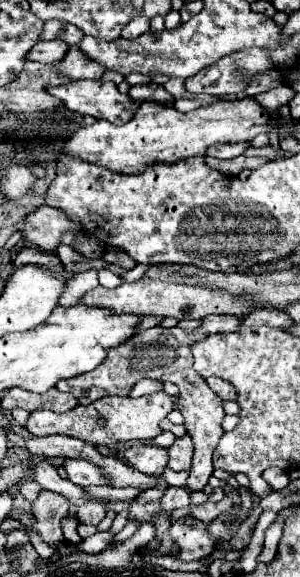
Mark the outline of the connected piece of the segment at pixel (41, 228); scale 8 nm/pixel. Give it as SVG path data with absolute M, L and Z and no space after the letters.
M41 205L37 211L29 213L23 227L25 239L37 245L41 251L55 251L67 231L79 235L79 223L75 223L65 211L49 205Z

